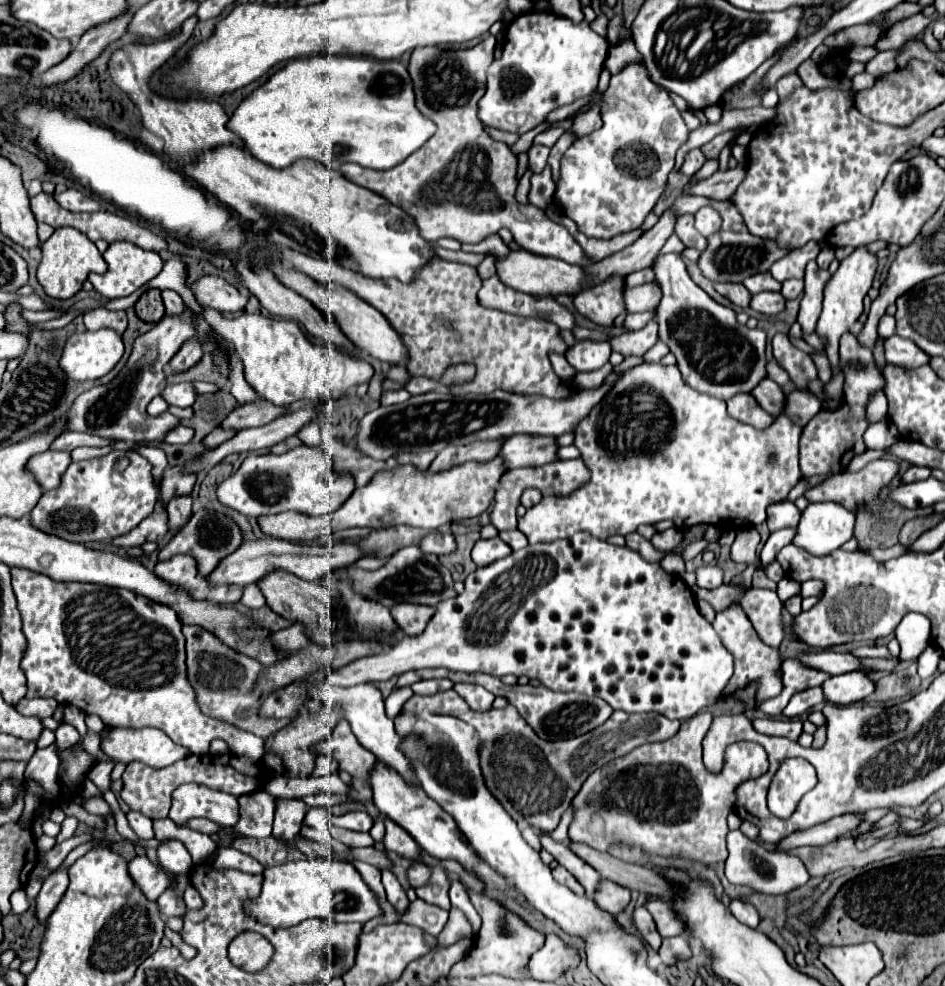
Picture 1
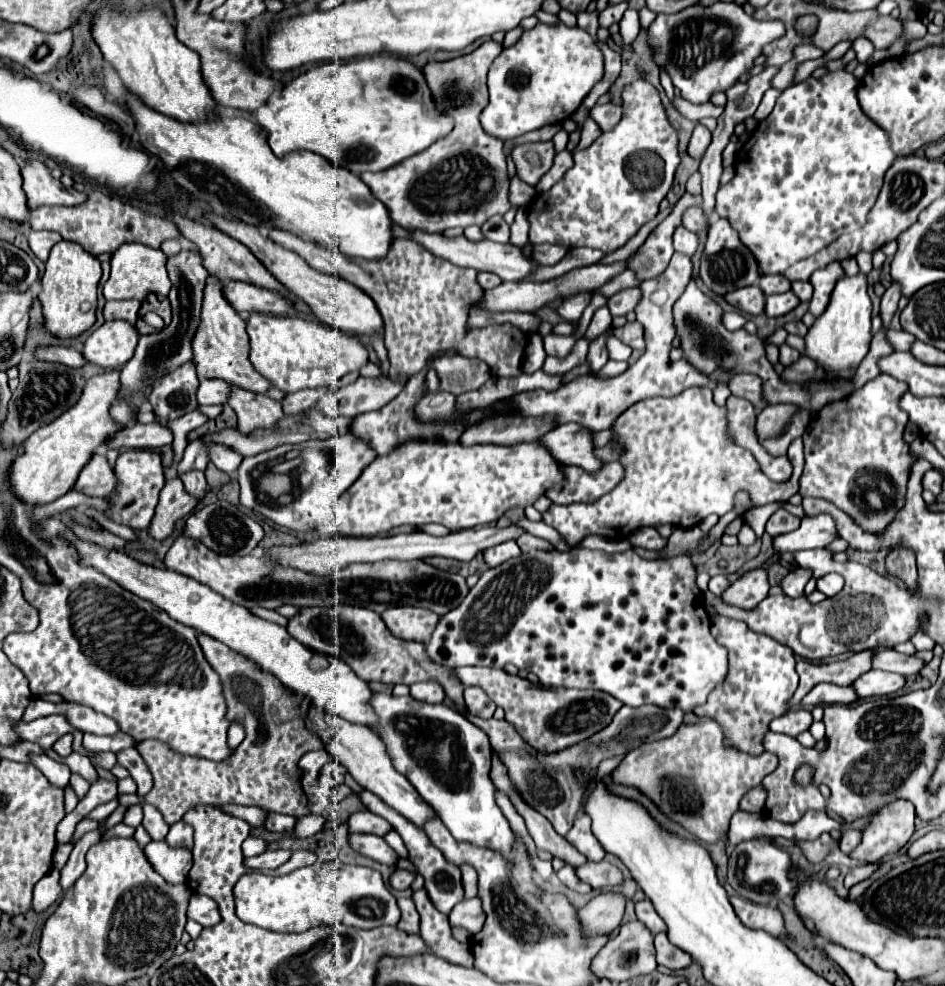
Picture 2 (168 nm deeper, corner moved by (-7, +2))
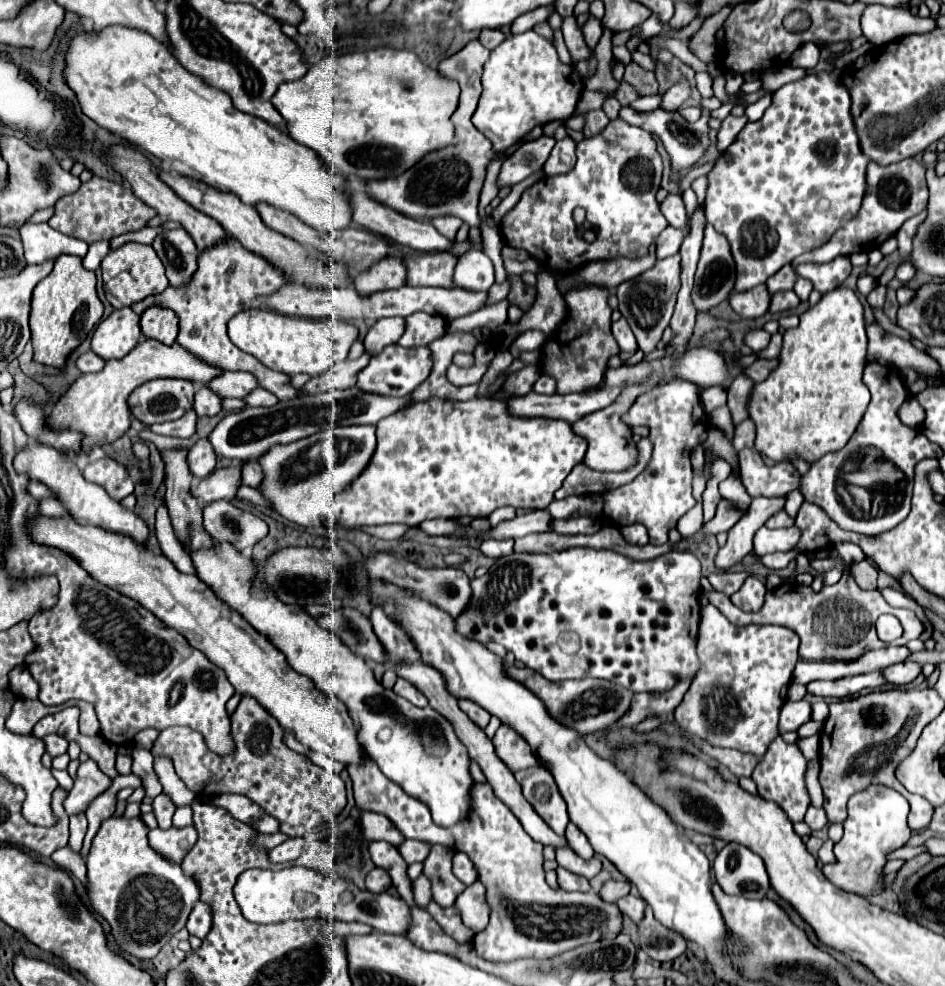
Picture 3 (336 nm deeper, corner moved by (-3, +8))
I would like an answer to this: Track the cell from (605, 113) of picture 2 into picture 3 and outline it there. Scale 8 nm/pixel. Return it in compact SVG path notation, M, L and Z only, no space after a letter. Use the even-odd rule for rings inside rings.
M629 106L621 108L619 112L619 118L633 124L633 126L639 126L651 134L655 134L663 148L667 150L669 154L669 160L671 160L671 172L673 174L679 174L683 170L689 170L691 166L695 166L703 154L707 152L709 148L709 126L707 122L703 122L701 118L695 122L695 124L689 124L687 120L683 120L677 112L665 112L665 110L653 110L653 112L635 112L631 110Z

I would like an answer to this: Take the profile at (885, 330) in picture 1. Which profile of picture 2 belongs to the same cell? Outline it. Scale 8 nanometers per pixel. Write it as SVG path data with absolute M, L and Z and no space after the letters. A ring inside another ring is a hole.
M893 282L893 284L887 288L887 292L883 294L883 298L881 298L881 320L883 320L883 326L885 326L885 328L891 326L891 320L893 320L893 316L895 316L895 312L897 312L897 302L899 302L899 298L901 298L899 284Z

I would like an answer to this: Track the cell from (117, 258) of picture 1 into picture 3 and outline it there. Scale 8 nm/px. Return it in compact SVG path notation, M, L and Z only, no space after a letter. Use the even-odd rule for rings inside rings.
M129 242L129 244L123 244L121 248L111 250L101 262L101 272L103 272L105 296L111 302L111 306L117 310L123 306L131 306L151 294L159 294L169 286L169 280L165 276L165 268L159 256L151 246L145 246L145 244Z

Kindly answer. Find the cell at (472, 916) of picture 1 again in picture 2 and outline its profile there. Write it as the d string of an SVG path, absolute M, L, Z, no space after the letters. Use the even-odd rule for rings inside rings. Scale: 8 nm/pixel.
M461 866L463 872L463 888L465 888L465 898L475 898L477 896L477 872L471 866Z

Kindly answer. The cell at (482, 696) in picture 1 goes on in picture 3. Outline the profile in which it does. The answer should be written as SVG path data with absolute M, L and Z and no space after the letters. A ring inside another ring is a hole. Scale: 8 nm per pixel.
M459 700L459 708L479 726L479 728L485 728L487 724L489 724L489 714L481 708L481 706L477 706L477 704L473 704L473 702L469 702L469 700Z

